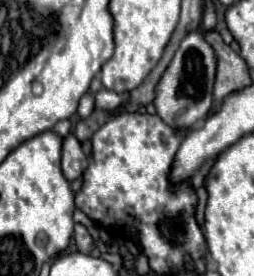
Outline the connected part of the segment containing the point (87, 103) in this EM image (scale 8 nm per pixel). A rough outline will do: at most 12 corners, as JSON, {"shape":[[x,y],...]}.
{"shape":[[93,92],[81,98],[77,114],[81,118],[93,112],[95,94]]}

